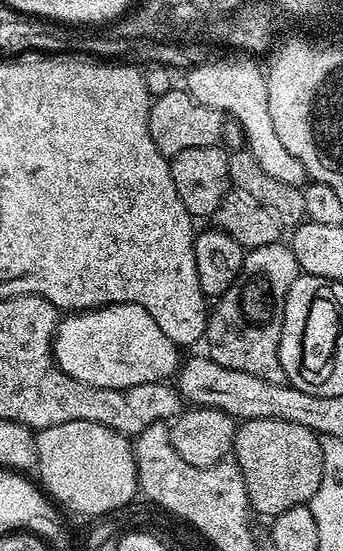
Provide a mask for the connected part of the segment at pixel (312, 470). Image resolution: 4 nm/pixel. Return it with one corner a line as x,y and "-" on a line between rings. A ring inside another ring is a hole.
245,419
236,428
234,462
246,481
246,493
251,510
260,515
275,517
286,509
311,504
314,493
322,481
321,436
294,425
294,421
277,419

